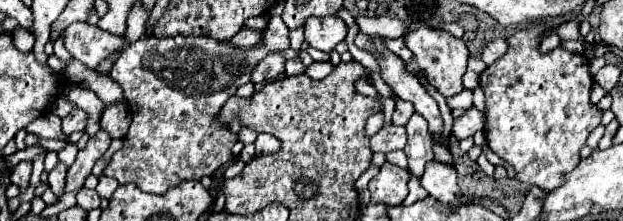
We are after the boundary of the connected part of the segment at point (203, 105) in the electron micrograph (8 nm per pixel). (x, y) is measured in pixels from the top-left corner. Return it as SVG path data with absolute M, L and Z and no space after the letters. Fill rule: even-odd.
M271 16L267 28L265 28L265 34L263 34L263 40L257 42L255 46L251 48L235 48L231 46L229 42L217 42L217 40L211 40L207 36L175 36L175 38L155 38L155 36L149 36L149 38L139 38L135 44L129 44L121 56L117 58L117 62L113 64L113 70L111 70L111 78L123 88L125 92L125 102L129 106L129 112L131 112L131 126L129 126L129 132L127 136L123 138L123 148L119 152L113 154L111 162L105 166L103 170L103 176L113 176L119 180L119 184L135 184L139 190L143 192L151 192L151 194L163 194L167 192L169 188L185 182L185 180L201 180L203 176L213 176L213 172L217 168L221 168L225 162L229 162L233 158L231 154L231 148L233 144L237 142L237 134L233 134L223 122L219 122L219 112L223 108L223 104L235 94L235 90L247 82L251 82L251 72L255 70L255 64L259 64L259 60L263 60L263 56L267 54L273 54L273 52L281 52L281 50L287 50L289 48L289 28L283 24L281 16Z

